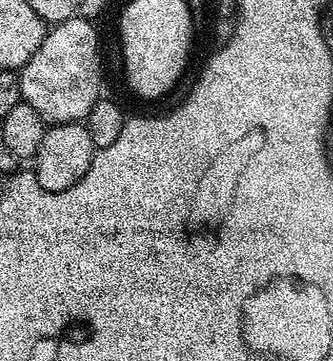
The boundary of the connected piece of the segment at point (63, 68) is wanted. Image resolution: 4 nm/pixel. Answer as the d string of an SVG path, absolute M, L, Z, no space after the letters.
M73 17L55 24L45 34L42 45L38 45L38 53L26 61L24 67L19 68L18 74L22 85L22 97L24 102L30 105L30 109L38 112L45 125L57 123L78 123L87 120L90 109L102 98L100 91L100 39L91 22L79 17Z

